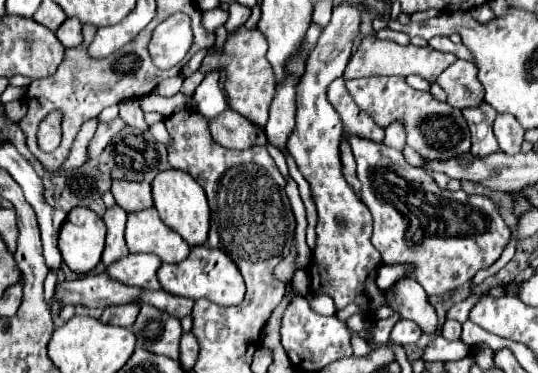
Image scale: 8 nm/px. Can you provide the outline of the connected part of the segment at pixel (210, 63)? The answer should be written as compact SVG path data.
M240 25L234 33L228 35L224 47L220 51L210 49L200 65L200 73L210 73L210 71L222 71L226 69L226 81L224 81L224 91L228 95L228 107L230 111L240 113L242 117L248 117L252 123L264 127L268 119L268 103L274 97L274 85L276 77L272 75L272 65L266 59L268 43L264 43L264 35L256 29L246 29Z

